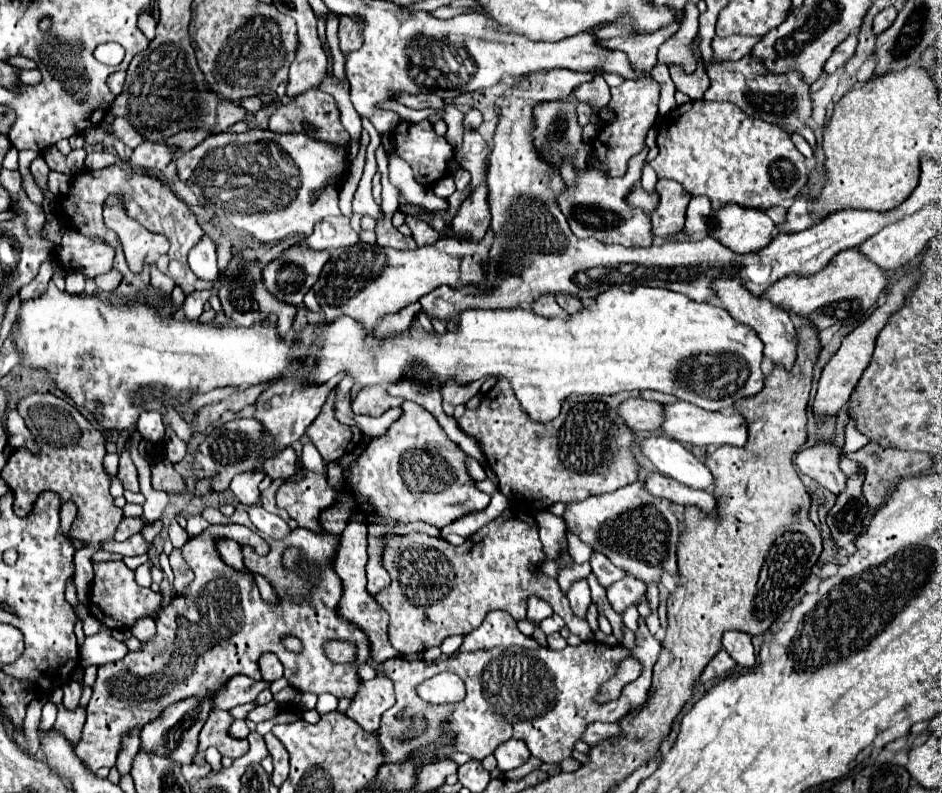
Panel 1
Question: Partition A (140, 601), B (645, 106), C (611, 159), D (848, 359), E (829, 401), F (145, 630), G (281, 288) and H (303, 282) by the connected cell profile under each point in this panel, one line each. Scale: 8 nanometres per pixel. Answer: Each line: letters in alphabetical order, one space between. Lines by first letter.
A
B C
D E
F
G H

